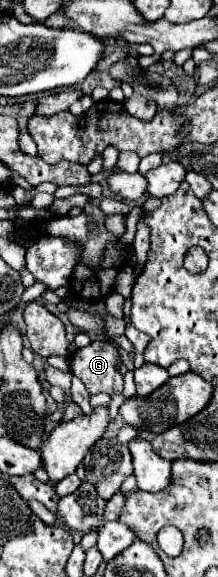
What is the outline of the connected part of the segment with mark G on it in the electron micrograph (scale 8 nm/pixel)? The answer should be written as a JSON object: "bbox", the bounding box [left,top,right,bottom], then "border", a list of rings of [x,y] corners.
{"bbox":[71,339,123,395],"border":[[[105,339],[77,349],[71,357],[73,375],[77,375],[85,383],[89,395],[123,393],[123,375],[119,373],[119,365],[119,349]]]}

